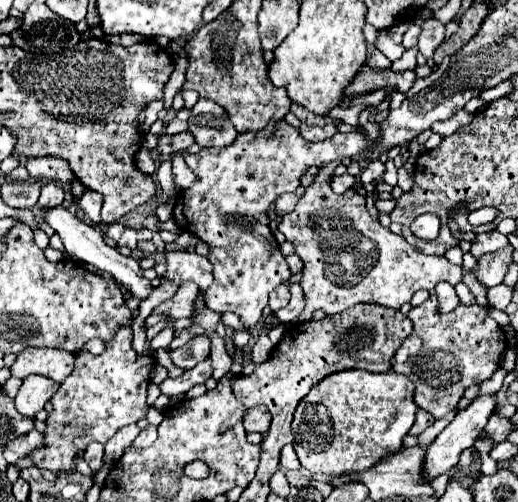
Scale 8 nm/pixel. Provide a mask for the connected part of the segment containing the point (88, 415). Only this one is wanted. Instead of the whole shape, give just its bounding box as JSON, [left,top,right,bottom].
[29,327,155,473]

